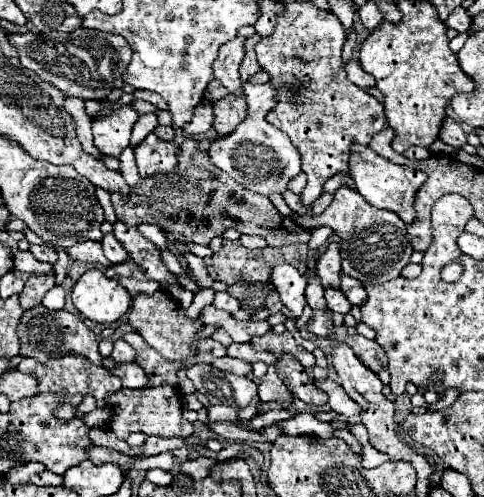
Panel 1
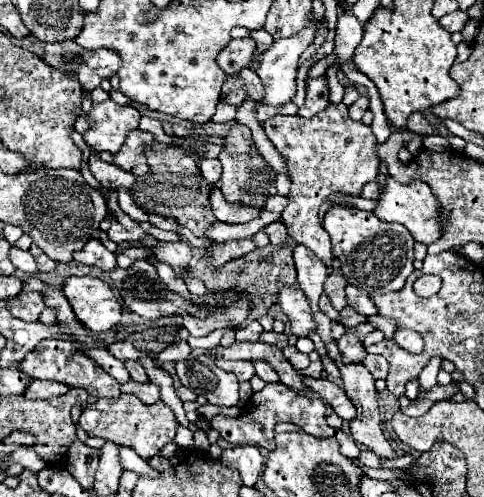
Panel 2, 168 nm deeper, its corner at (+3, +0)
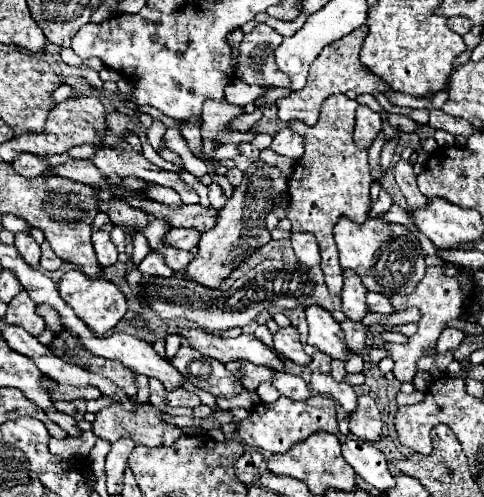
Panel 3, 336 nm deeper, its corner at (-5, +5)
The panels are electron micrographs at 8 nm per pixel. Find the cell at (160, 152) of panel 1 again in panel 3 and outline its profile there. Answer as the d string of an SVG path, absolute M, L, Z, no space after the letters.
M128 142L118 144L116 148L98 148L92 158L92 164L100 168L104 176L110 174L118 174L124 178L134 176L134 178L142 178L178 190L184 204L196 204L200 200L195 190L182 182L180 176L176 176L176 172L168 172L154 166L140 152L136 152Z

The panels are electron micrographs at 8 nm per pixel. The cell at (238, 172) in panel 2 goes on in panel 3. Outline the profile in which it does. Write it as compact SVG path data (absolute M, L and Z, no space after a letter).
M254 160L252 166L244 172L244 180L240 186L234 188L232 196L228 198L226 206L220 210L220 220L216 226L202 234L198 254L188 266L188 278L200 282L208 288L218 288L220 282L230 276L230 272L244 262L254 250L262 248L272 240L270 232L266 230L266 214L274 206L274 198L288 190L288 178L282 174L280 168L270 166L262 160Z

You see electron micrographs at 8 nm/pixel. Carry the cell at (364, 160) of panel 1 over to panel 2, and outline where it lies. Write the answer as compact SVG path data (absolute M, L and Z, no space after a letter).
M388 177L388 187L380 195L378 207L374 213L382 221L404 225L410 231L410 235L418 243L424 243L424 245L434 243L440 237L440 233L444 233L442 221L440 221L440 205L434 199L430 187L424 185L422 181L412 181L410 185L400 185L398 181L392 181L392 177Z

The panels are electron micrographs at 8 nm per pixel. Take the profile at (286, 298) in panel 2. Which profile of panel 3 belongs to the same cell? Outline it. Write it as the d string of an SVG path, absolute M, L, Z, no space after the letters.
M310 304L308 308L304 308L304 312L310 326L308 344L316 346L332 358L346 360L348 348L344 346L344 332L340 324L332 318L332 314L328 314L328 310L320 308L318 304Z

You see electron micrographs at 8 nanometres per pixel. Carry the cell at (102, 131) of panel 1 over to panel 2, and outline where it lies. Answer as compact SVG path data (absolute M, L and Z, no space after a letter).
M110 99L104 103L94 103L86 117L92 125L84 133L84 141L96 151L110 153L120 149L126 133L138 129L140 121L140 113L134 107L122 107Z

